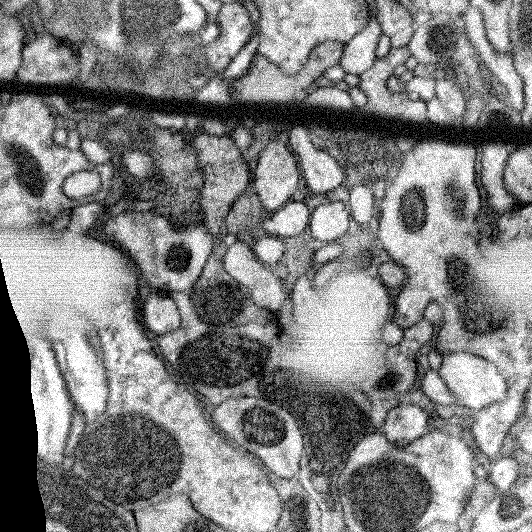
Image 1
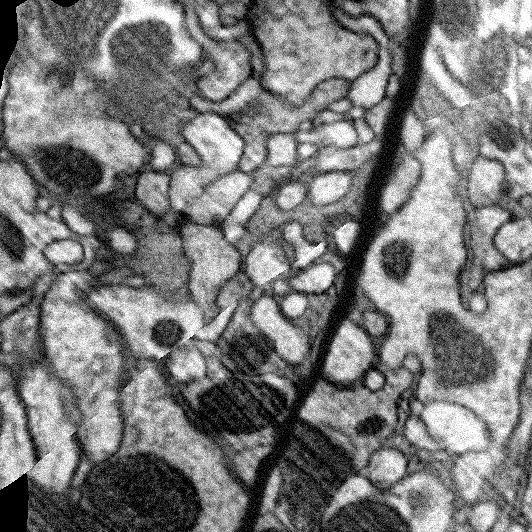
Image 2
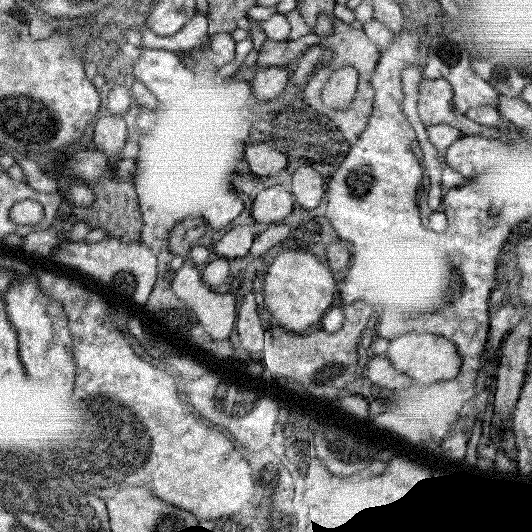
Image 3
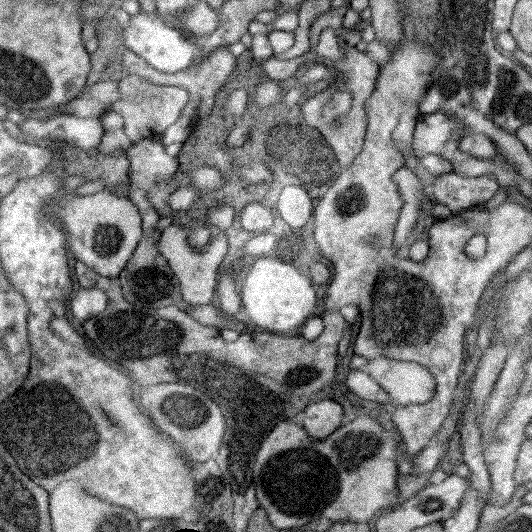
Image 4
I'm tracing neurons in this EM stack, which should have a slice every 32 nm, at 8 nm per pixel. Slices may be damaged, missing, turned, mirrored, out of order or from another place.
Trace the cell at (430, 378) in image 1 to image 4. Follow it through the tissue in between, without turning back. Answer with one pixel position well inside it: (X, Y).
(363, 385)

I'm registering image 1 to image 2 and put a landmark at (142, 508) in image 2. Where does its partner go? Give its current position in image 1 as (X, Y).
(130, 465)

